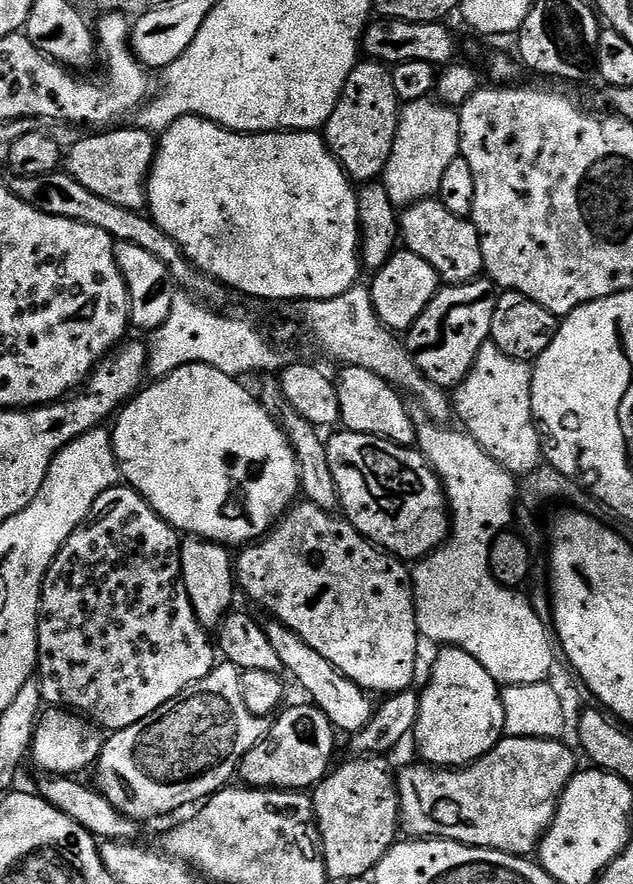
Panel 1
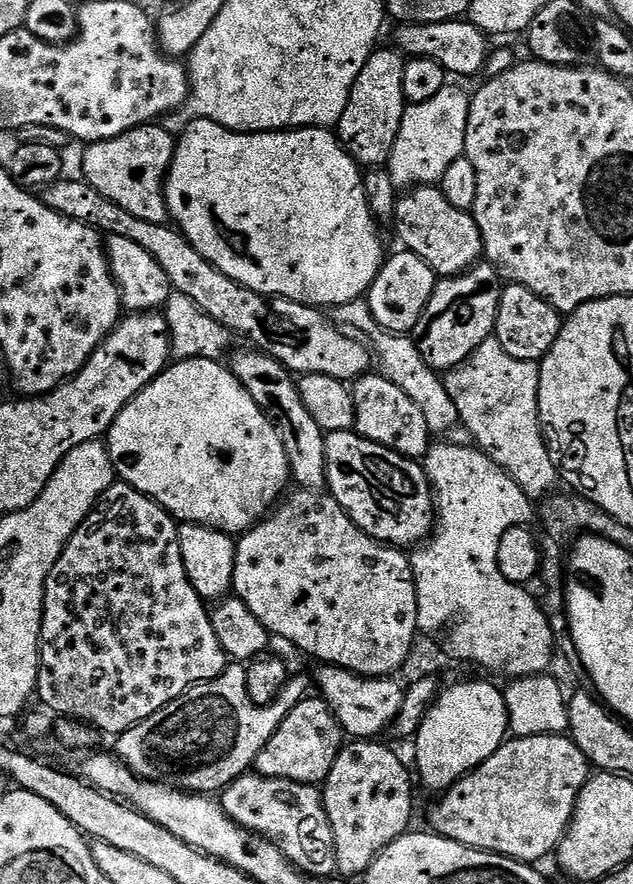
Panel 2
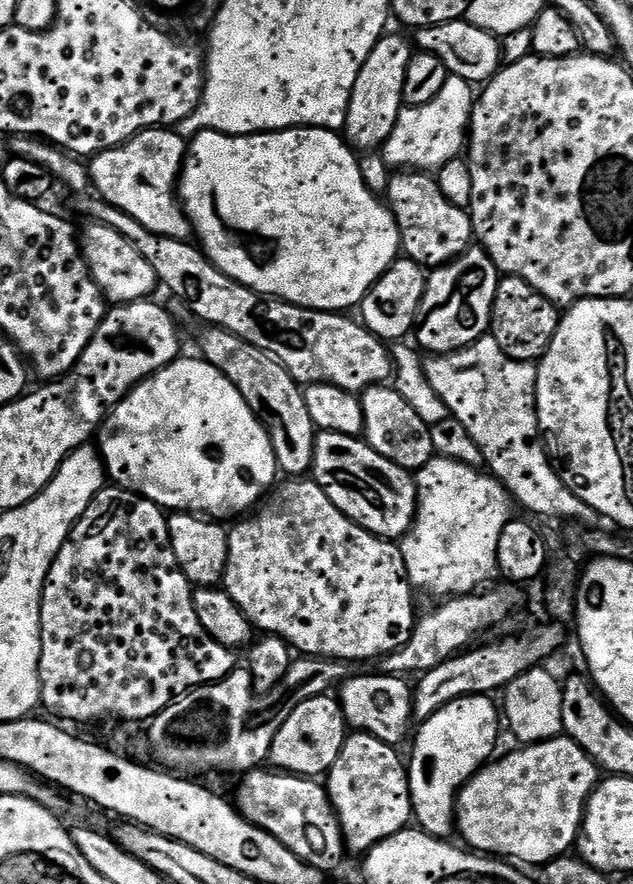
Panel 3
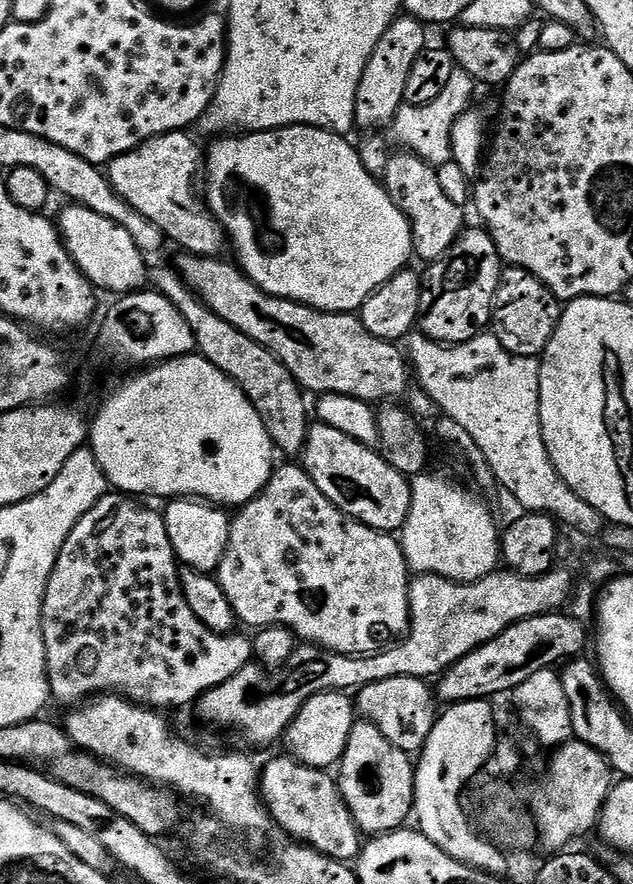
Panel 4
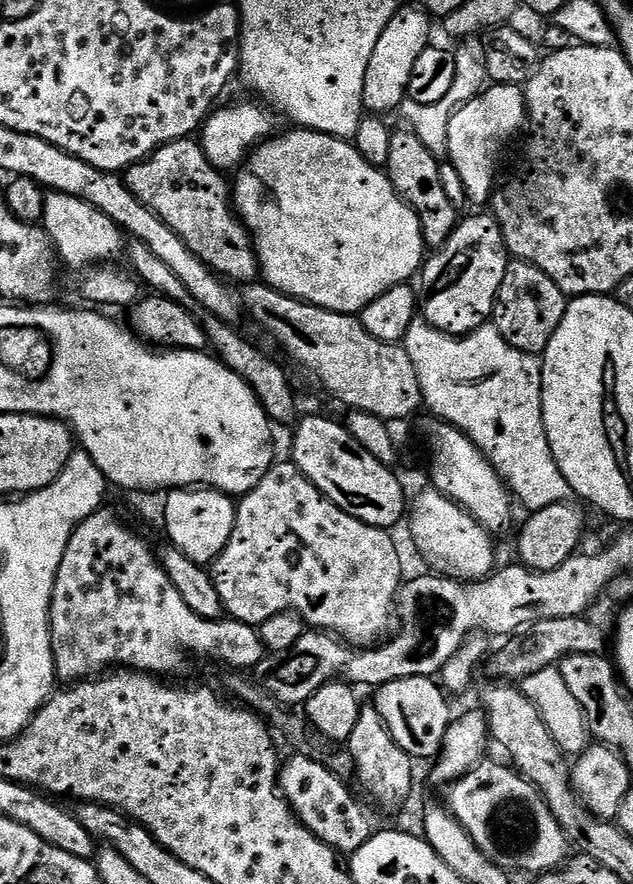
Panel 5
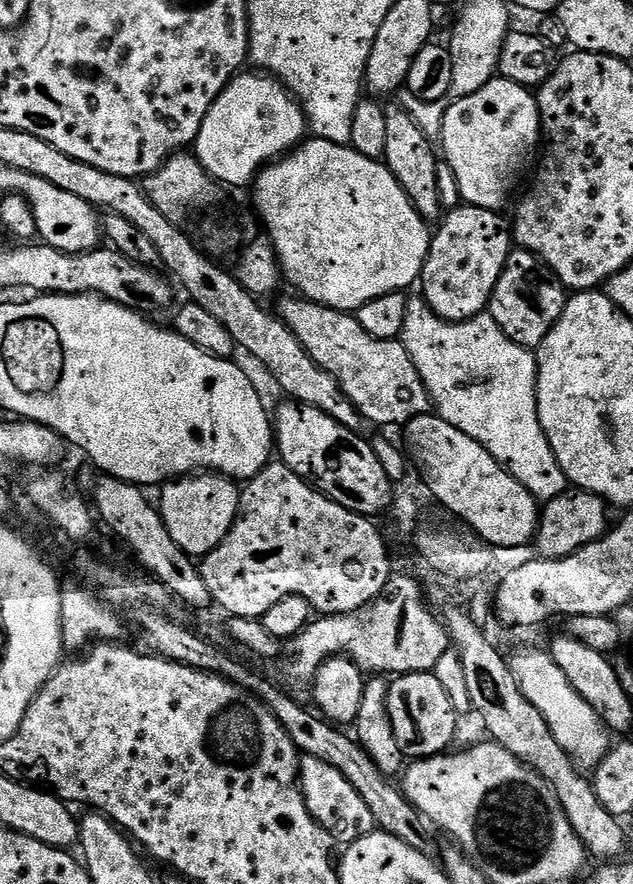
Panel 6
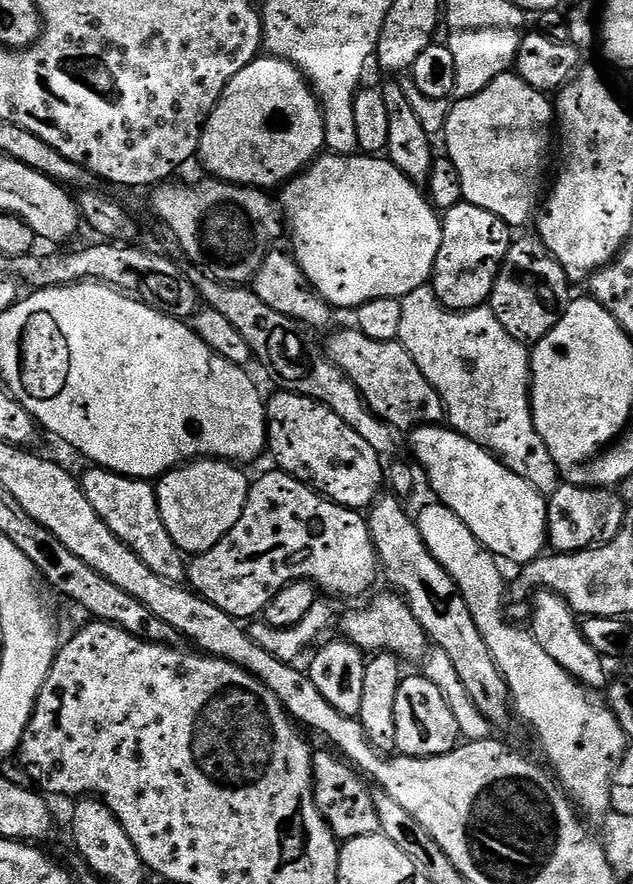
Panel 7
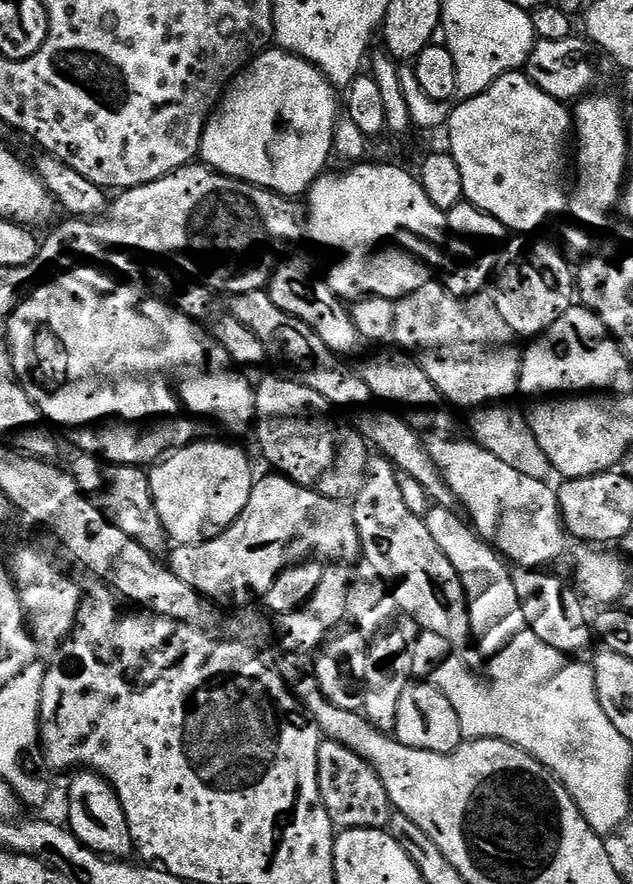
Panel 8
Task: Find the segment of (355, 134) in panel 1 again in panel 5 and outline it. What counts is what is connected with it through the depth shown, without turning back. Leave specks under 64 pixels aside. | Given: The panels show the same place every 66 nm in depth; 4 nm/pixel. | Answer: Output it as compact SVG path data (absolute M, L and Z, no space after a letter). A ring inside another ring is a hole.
M405 6L386 22L386 30L382 30L382 38L378 38L378 46L374 46L374 54L370 54L370 62L366 66L366 86L362 86L364 110L368 114L395 113L408 95L410 74L414 70L422 50L430 47L428 35L432 32L433 17L419 6Z

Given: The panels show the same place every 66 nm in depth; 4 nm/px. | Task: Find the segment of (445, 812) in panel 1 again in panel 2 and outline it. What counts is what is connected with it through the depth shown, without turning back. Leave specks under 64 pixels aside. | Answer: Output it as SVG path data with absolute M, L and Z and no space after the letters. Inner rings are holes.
M549 734L505 739L498 751L482 762L482 766L463 776L437 799L441 800L428 812L431 831L464 844L467 848L509 856L511 860L537 862L559 849L576 809L578 794L589 775L590 765L586 754L578 750L571 735Z

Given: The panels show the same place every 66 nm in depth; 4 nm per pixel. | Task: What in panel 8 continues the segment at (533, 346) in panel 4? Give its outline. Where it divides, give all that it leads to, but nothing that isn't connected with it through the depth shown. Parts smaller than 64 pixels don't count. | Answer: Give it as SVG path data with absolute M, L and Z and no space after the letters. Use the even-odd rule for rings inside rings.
M516 234L503 245L498 256L498 263L494 273L494 299L498 306L498 314L510 326L513 337L528 336L527 338L539 338L548 331L562 314L566 314L574 306L578 296L576 286L576 272L574 264L567 260L569 257L563 251L559 252L548 240L539 240L536 234Z

